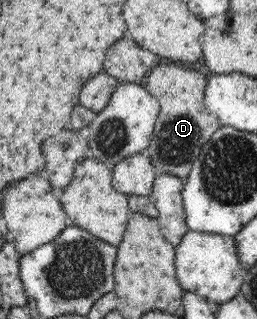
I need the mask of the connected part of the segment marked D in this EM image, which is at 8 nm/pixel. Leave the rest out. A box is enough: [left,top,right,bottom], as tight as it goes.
[143,64,220,179]

